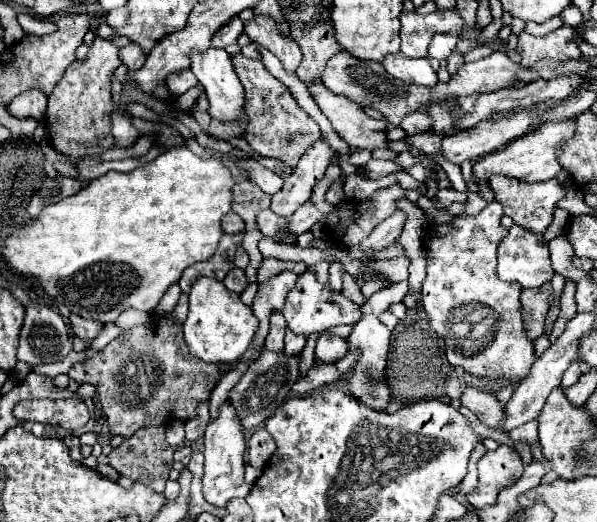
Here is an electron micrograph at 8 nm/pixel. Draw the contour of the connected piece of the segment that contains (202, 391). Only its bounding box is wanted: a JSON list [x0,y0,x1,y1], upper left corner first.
[68,312,236,438]

